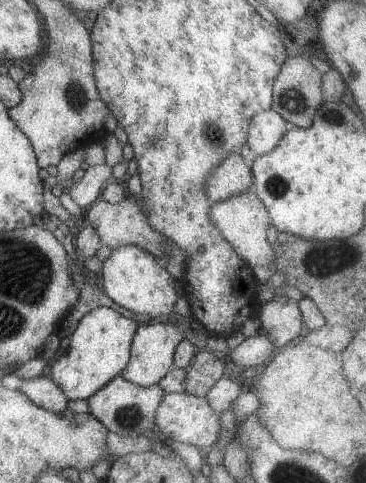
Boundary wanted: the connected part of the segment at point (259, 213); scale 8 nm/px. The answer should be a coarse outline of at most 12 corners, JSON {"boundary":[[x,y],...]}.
{"boundary":[[254,190],[210,219],[250,267],[275,266],[272,220]]}

